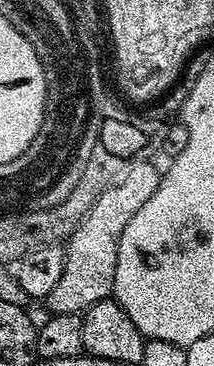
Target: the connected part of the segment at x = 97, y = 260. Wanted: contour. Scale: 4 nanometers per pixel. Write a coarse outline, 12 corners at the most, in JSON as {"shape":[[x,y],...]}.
{"shape":[[156,166],[114,180],[73,230],[51,314],[115,291],[125,226],[157,190]]}

